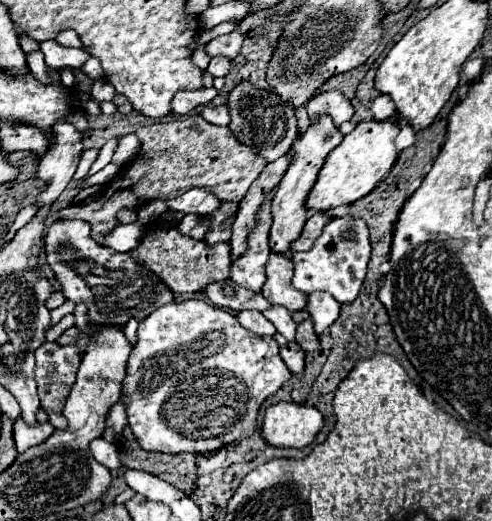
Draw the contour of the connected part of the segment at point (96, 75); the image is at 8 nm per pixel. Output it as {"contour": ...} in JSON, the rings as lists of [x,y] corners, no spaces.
{"contour":[[[89,57],[89,59],[83,63],[81,71],[83,71],[87,77],[91,77],[93,81],[103,77],[103,71],[101,71],[101,63],[97,63],[97,59],[93,59],[93,57]]]}

